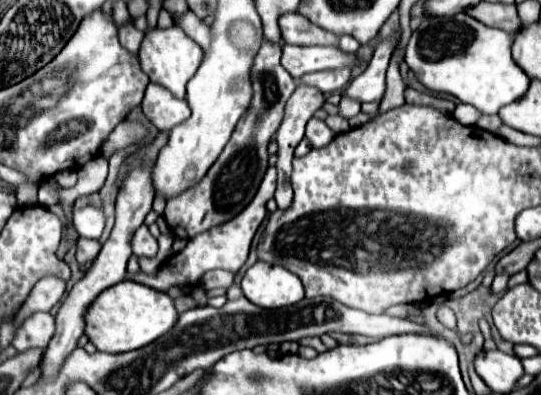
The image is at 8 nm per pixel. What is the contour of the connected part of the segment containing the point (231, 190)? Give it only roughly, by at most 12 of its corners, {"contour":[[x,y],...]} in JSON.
{"contour":[[263,39],[253,97],[201,183],[167,201],[175,237],[233,219],[269,167],[297,87]]}

